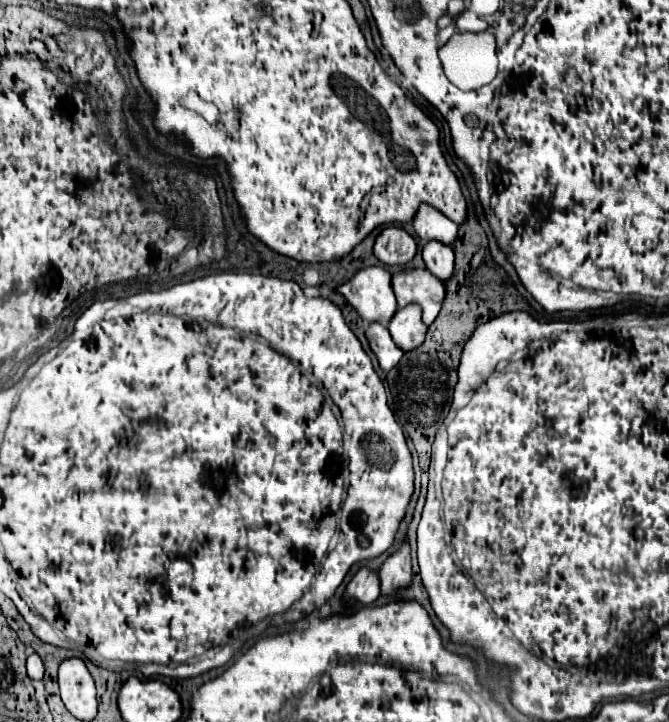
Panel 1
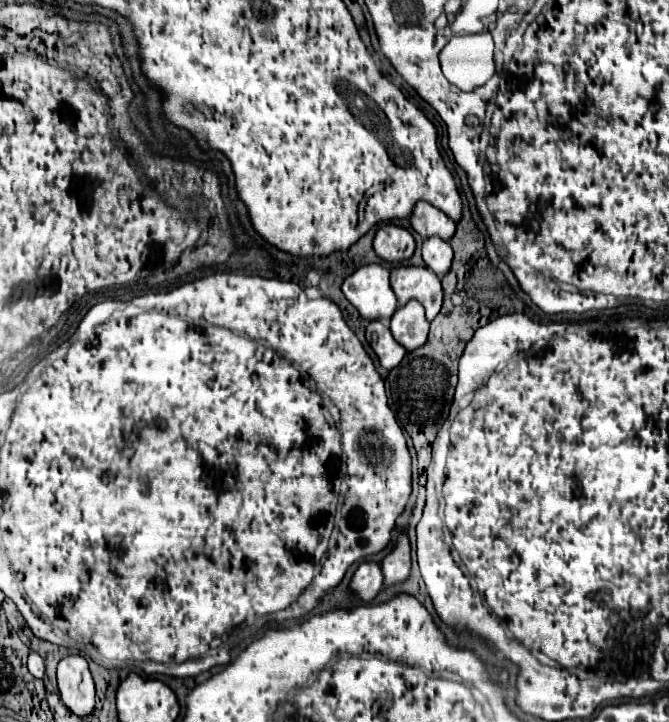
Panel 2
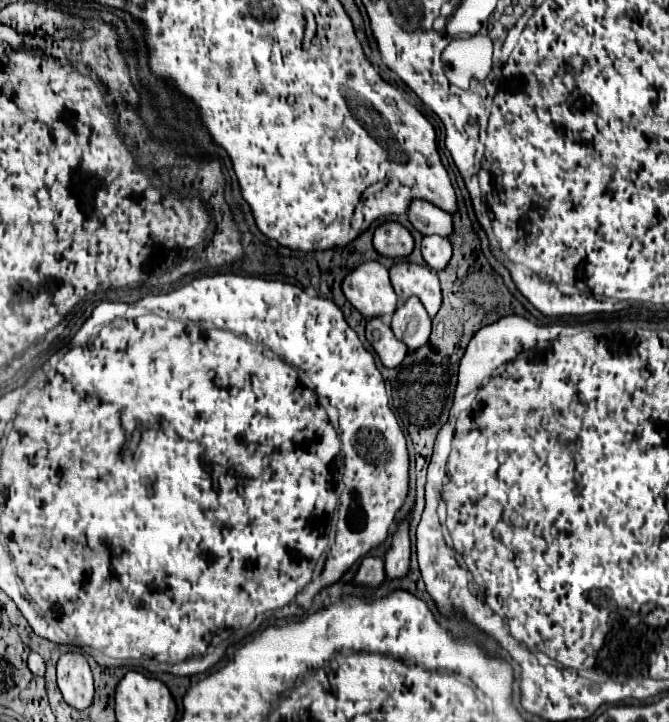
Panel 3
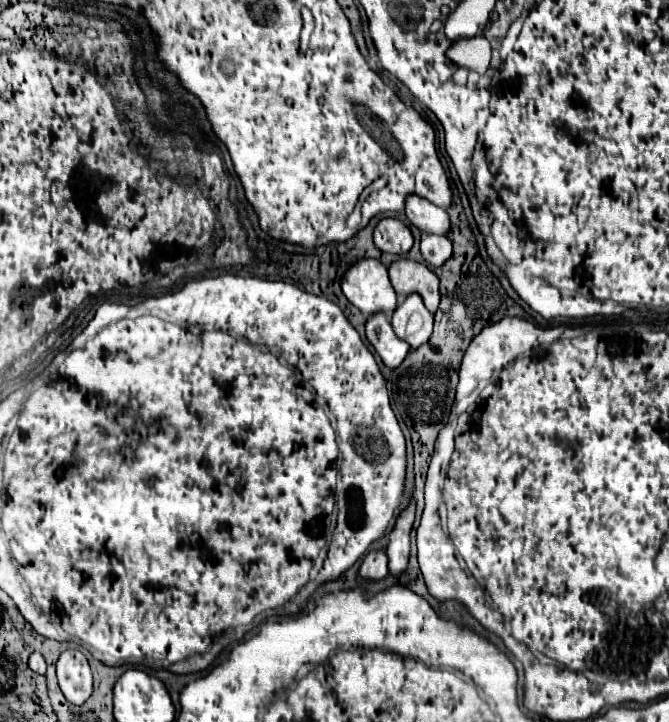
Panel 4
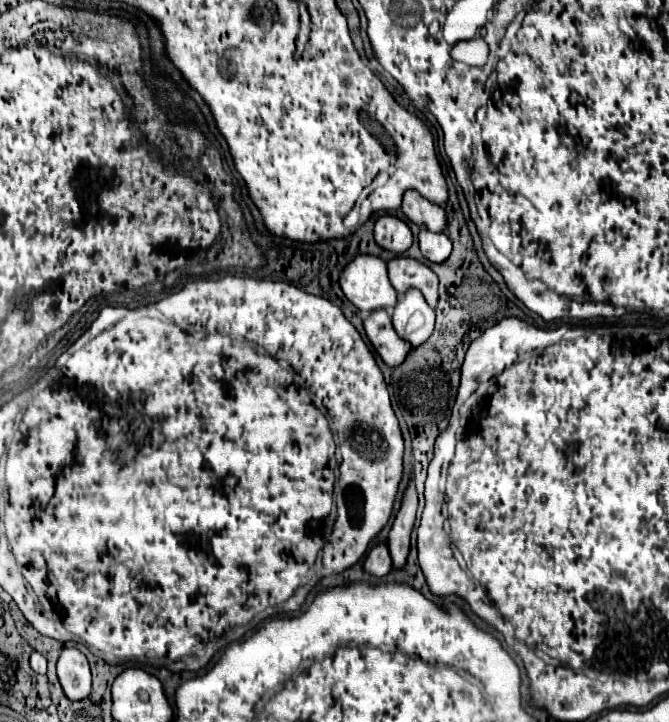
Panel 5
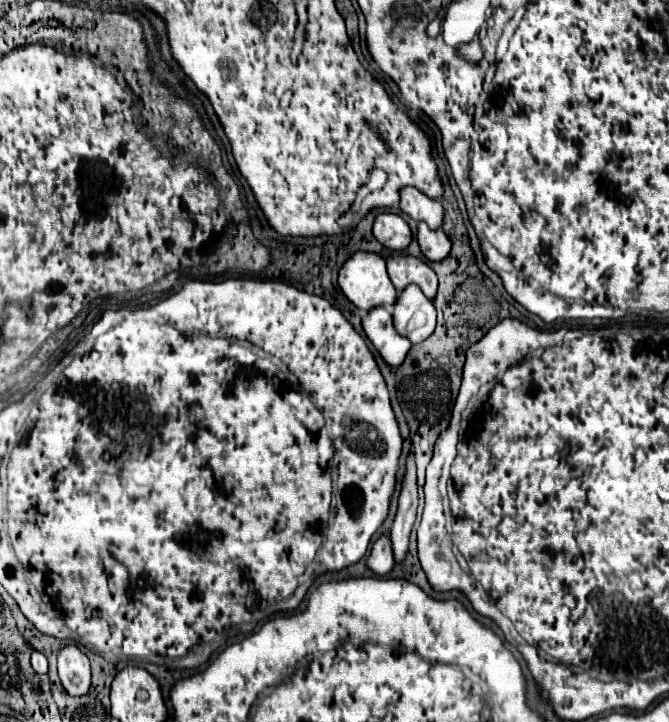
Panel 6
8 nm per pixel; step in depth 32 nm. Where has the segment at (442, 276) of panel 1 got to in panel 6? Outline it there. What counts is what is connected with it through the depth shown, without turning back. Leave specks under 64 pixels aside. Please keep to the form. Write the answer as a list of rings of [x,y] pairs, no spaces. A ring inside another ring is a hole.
[[[424,222],[418,224],[418,244],[422,254],[430,262],[442,262],[452,248],[452,242],[444,234],[444,230],[430,230],[428,226],[424,226]]]

